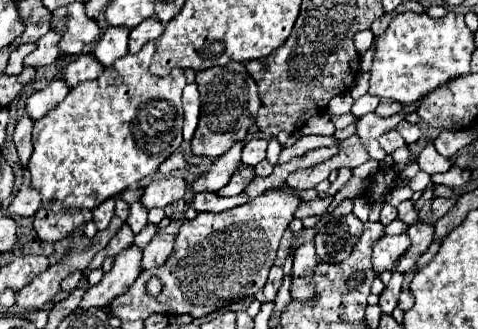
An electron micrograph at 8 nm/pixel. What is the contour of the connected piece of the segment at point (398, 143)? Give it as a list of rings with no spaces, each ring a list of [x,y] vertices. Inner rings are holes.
[[[393,128],[393,130],[389,130],[389,132],[385,132],[381,138],[379,138],[379,144],[381,144],[381,148],[387,152],[387,154],[391,154],[393,150],[397,150],[397,148],[403,148],[403,146],[407,146],[405,144],[405,140],[399,136],[399,132]]]

